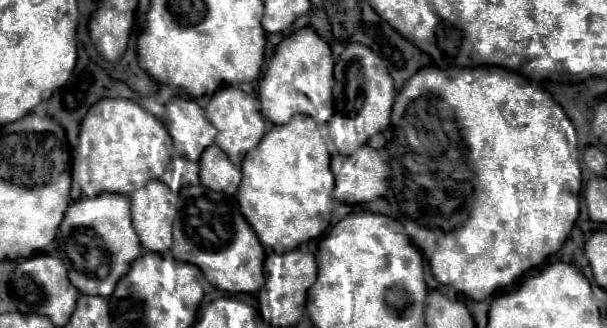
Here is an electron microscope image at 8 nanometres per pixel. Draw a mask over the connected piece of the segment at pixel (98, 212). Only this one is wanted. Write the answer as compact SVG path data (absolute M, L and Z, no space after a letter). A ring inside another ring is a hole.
M99 194L73 202L59 226L59 240L71 260L71 284L81 294L111 296L119 278L141 256L141 242L131 226L129 202L121 194Z

